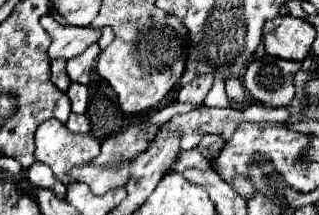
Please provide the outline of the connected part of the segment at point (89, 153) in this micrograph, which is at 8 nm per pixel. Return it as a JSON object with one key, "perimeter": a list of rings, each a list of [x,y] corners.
{"perimeter":[[[54,118],[42,122],[36,130],[36,160],[42,162],[42,164],[48,164],[52,168],[54,176],[64,184],[72,182],[72,176],[68,172],[74,166],[88,164],[98,154],[100,154],[100,142],[94,136],[90,136],[90,134],[72,134],[62,122],[58,122]]]}

